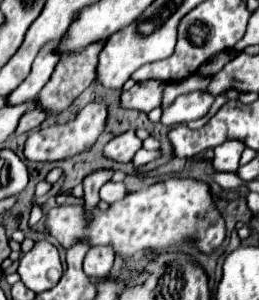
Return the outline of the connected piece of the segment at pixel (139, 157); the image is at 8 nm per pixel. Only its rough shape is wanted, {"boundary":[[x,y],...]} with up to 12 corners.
{"boundary":[[146,151],[136,153],[132,165],[140,169],[142,165],[160,157],[160,151]]}

